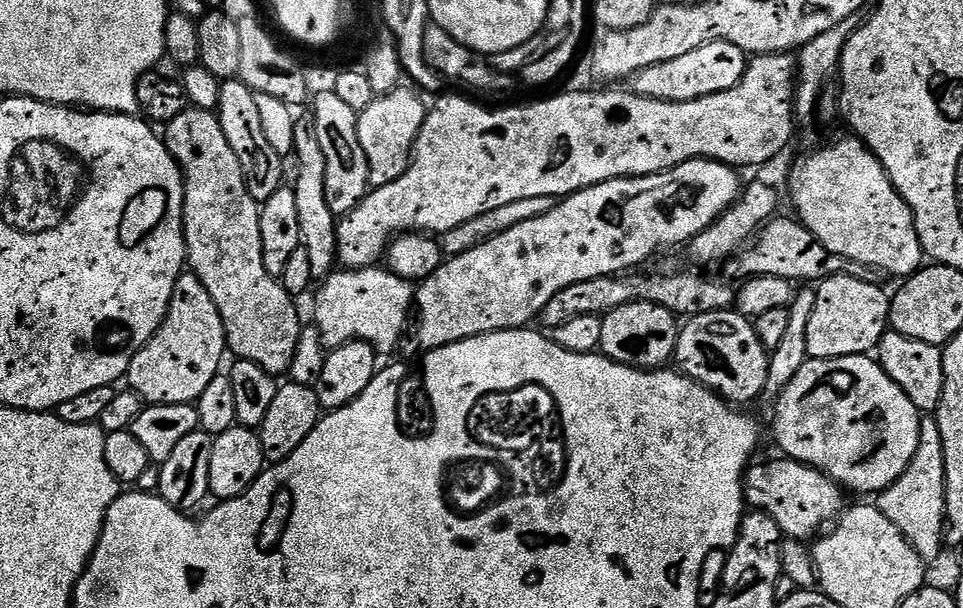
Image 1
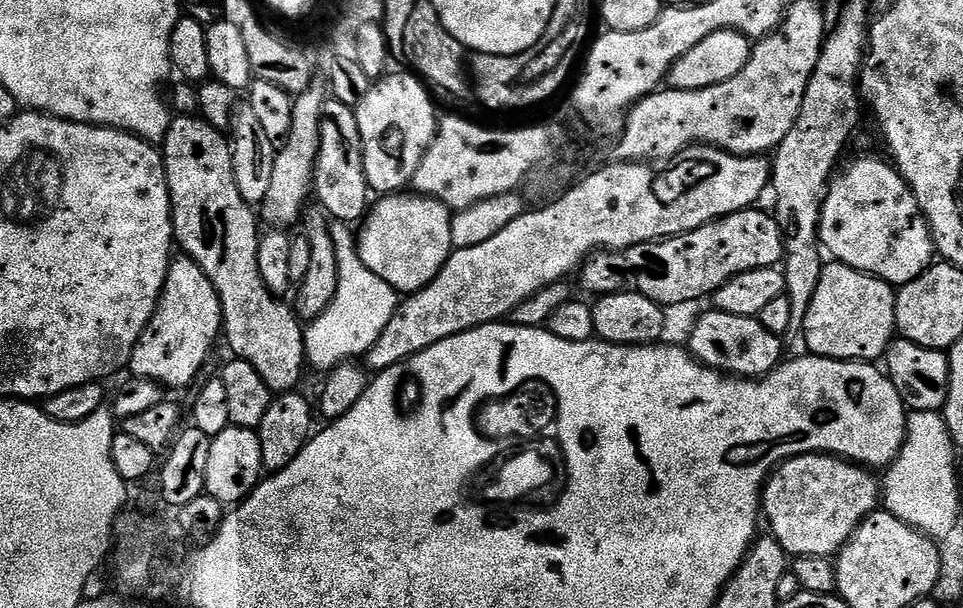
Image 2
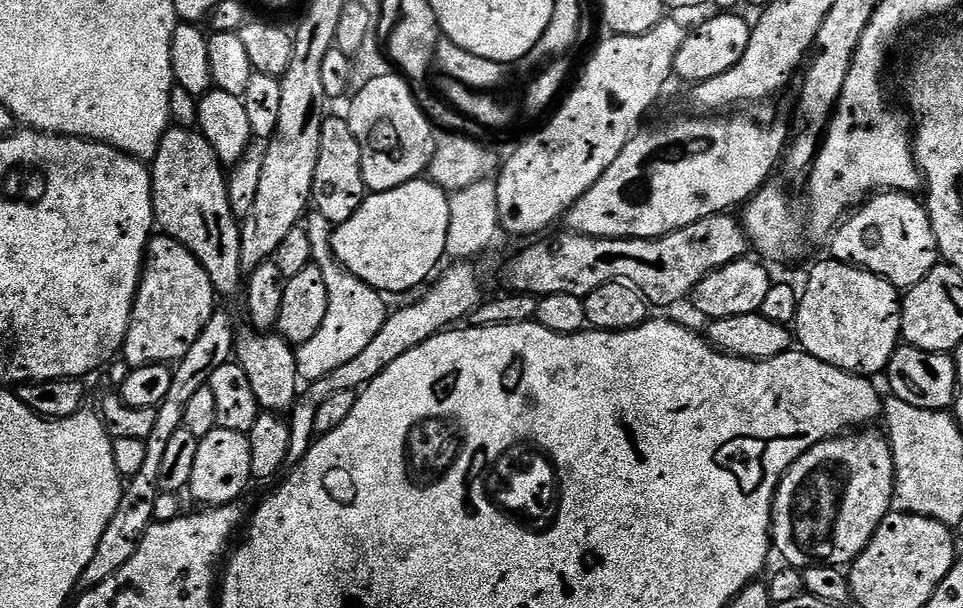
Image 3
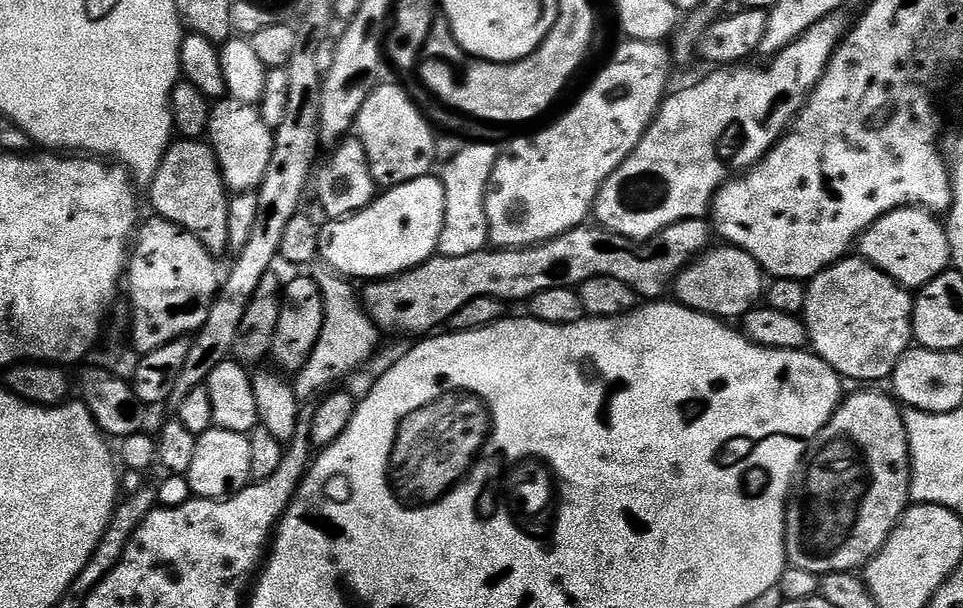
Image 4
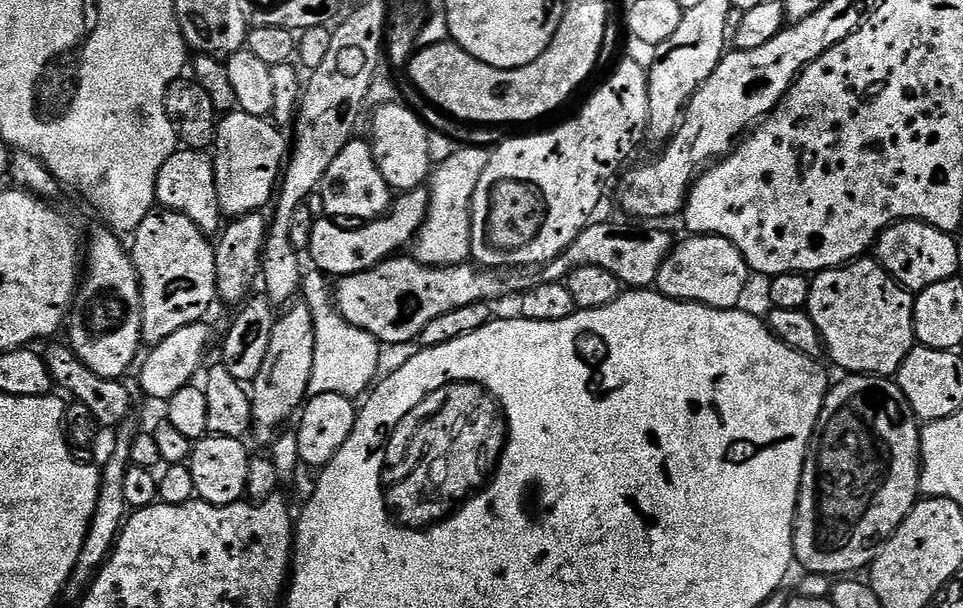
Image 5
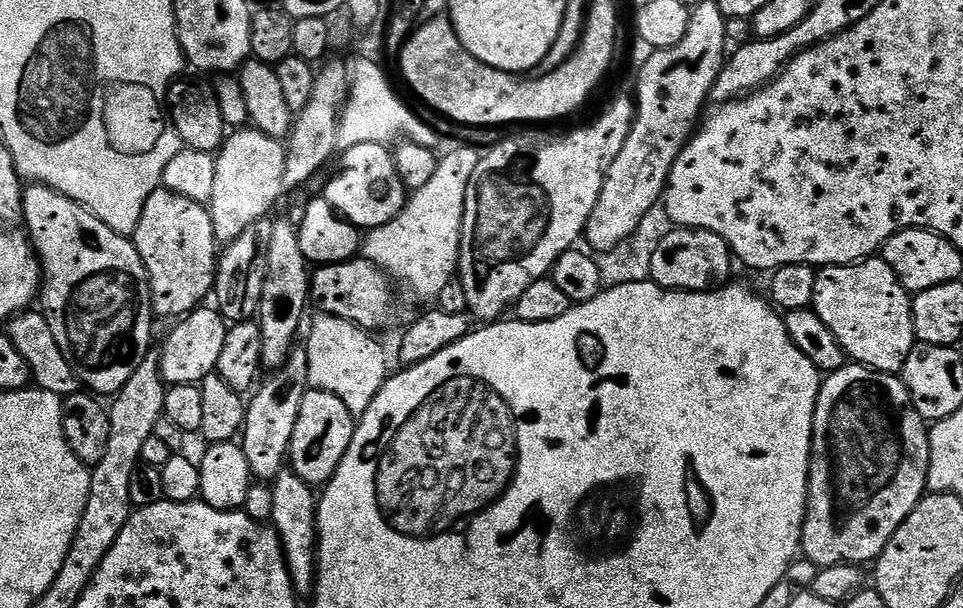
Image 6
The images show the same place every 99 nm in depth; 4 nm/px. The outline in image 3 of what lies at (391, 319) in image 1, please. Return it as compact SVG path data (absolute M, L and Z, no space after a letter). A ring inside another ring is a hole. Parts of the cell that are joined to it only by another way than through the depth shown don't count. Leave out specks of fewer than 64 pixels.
M312 210L307 213L306 227L312 243L314 263L322 270L322 275L329 290L329 309L322 321L321 329L306 344L296 348L296 361L301 381L311 382L338 370L350 358L362 354L370 342L374 342L374 334L382 330L389 309L384 308L385 297L366 282L362 282L354 274L350 274L332 252L332 234L334 226L322 214Z

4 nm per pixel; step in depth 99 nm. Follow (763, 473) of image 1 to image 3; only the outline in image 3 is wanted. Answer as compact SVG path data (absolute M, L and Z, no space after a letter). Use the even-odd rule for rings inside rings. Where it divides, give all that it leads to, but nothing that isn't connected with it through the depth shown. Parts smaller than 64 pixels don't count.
M860 430L855 434L841 434L833 436L831 440L823 440L821 444L815 444L806 454L802 454L788 468L788 473L780 480L780 485L776 491L776 498L772 501L772 542L775 551L780 551L780 556L784 559L785 565L795 569L803 570L814 566L841 566L851 565L852 561L857 560L862 554L862 550L874 538L878 526L888 517L889 512L893 511L892 495L896 489L896 466L894 464L894 454L892 446L888 442L888 437L883 431L868 432L872 430Z

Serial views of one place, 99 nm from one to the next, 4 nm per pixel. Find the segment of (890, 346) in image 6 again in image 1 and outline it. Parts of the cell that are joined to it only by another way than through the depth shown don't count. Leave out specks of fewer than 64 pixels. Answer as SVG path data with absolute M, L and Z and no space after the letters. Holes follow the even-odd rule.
M831 276L819 281L816 288L814 314L806 326L806 346L813 360L829 360L843 356L862 356L871 353L889 331L889 293L880 289L879 283L871 284L853 276Z

